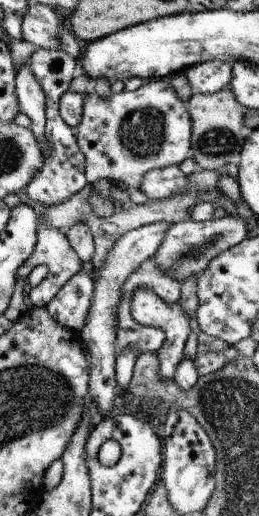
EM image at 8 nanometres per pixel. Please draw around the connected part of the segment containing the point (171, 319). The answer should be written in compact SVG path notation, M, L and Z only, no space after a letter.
M137 288L133 298L131 298L131 316L137 324L142 324L146 327L153 327L165 332L164 345L156 352L159 358L159 376L163 380L174 380L175 368L179 366L179 362L184 358L185 342L189 336L189 316L183 312L179 302L165 302L161 300L157 294L154 294L151 288Z

